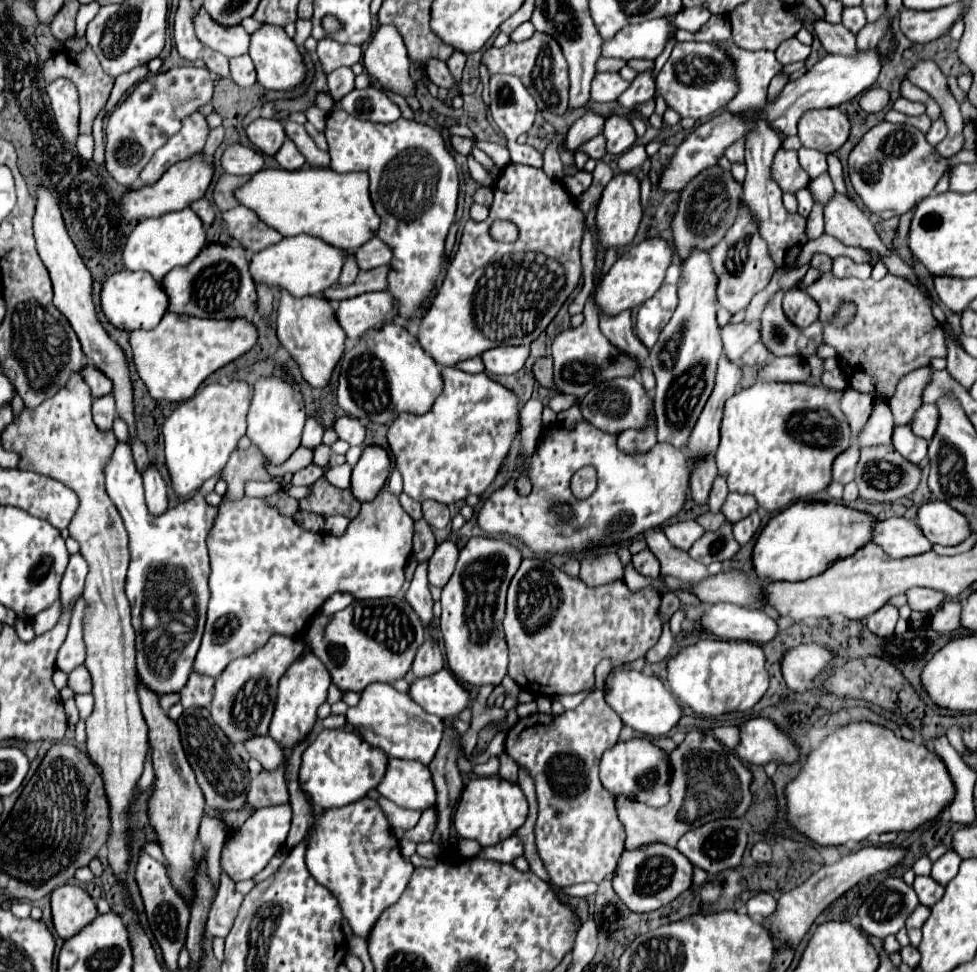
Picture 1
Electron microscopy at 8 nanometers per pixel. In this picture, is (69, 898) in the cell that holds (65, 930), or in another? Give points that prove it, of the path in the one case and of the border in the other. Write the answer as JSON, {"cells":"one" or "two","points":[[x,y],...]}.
{"cells":"one","points":[[66,914]]}

